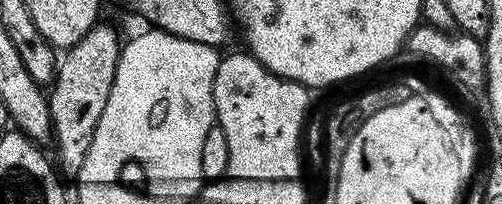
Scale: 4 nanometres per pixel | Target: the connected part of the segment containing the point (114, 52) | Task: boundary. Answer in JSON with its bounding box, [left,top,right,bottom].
[48,24,123,178]

